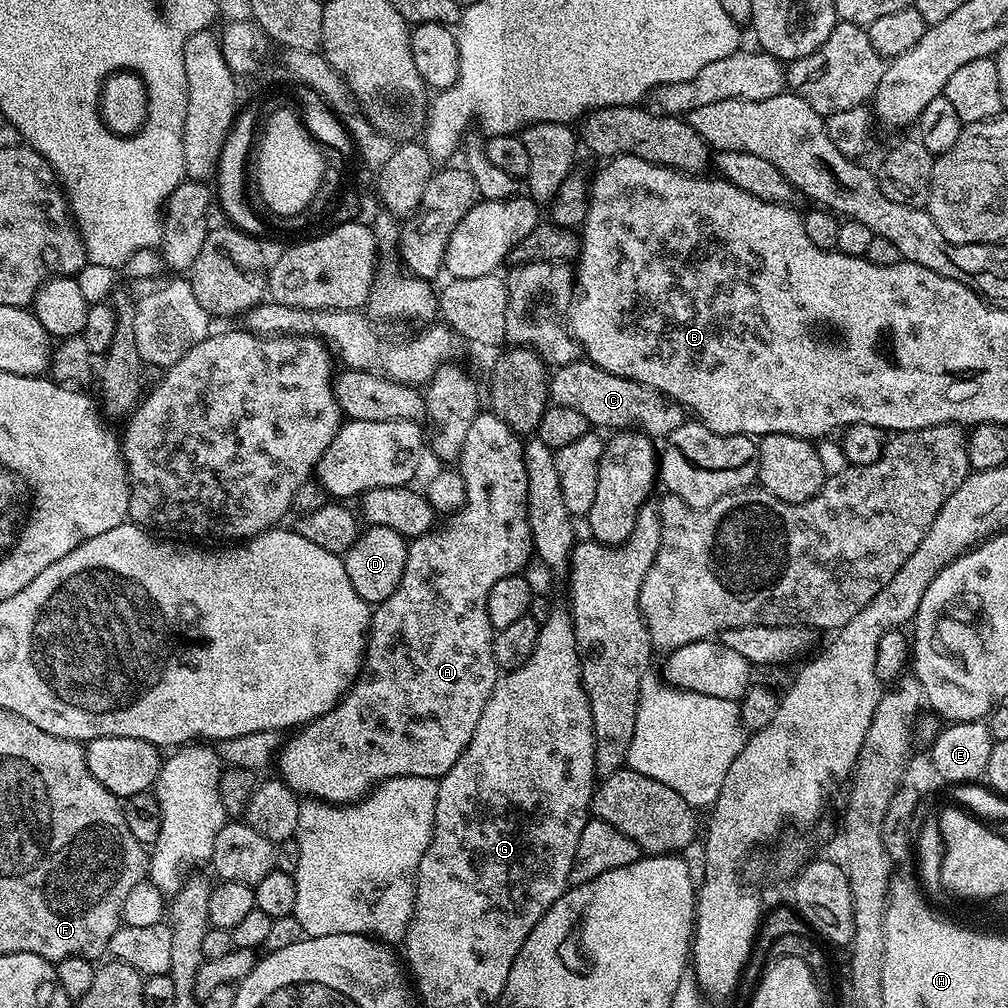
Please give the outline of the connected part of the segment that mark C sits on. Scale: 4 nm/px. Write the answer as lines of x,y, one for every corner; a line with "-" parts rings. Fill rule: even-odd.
577,358
569,364
559,365
551,373
548,394
552,404
570,406
570,410
578,410
578,414
582,414
582,418
586,418
589,425
597,429
635,430
653,438
668,438
686,419
684,407
670,397
663,396
658,390
642,382
610,374
587,358

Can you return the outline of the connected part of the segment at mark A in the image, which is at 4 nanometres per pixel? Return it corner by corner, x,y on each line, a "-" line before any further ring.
490,410
477,412
474,422
470,422
470,430
466,430
466,442
462,442
462,450
458,457
458,471
464,483
464,504
457,512
451,513
444,525
433,527
431,532
415,537
408,545
406,568
402,570
402,582
398,582
398,590
386,598
386,602
375,605
372,613
372,625
368,627
368,646
364,650
364,662
360,666
360,674
348,691
331,708
325,716
311,720
295,733
292,741
279,749
274,760
279,779
284,781
300,798
323,800
326,804
355,804
363,800
381,780
398,778
399,776
421,776
436,780
445,776
458,762
462,750
474,738
474,726
478,726
478,718
482,718
482,710
486,710
486,698
494,690
498,679
498,665
494,658
494,650
490,643
490,625
488,622
488,595
494,590
494,582
507,576
523,573
528,559
533,559
534,549
530,522
528,521
528,483
526,482
526,462
524,461
525,441
502,418
498,418

